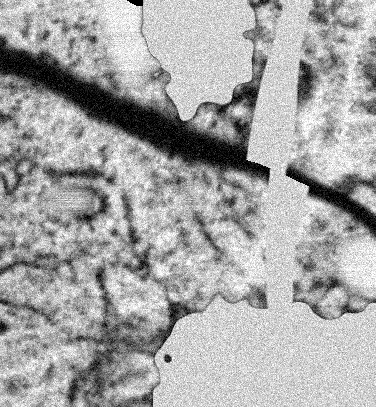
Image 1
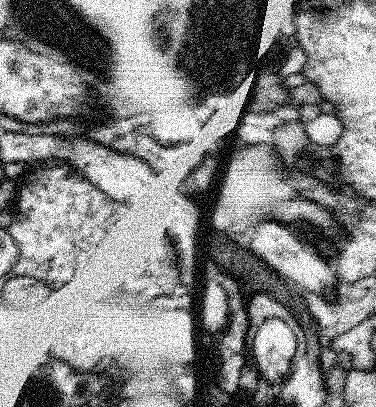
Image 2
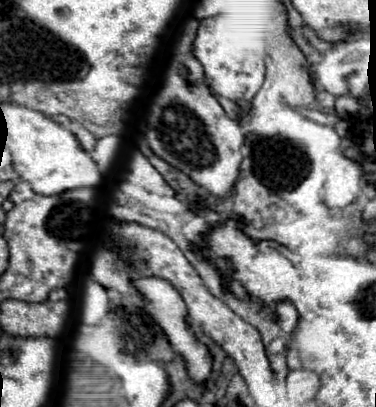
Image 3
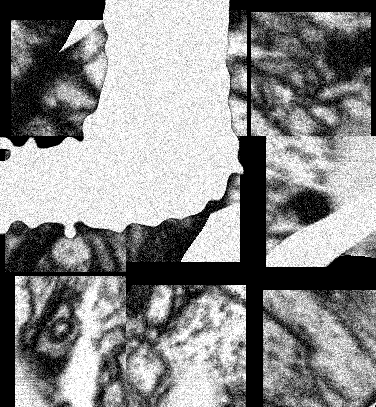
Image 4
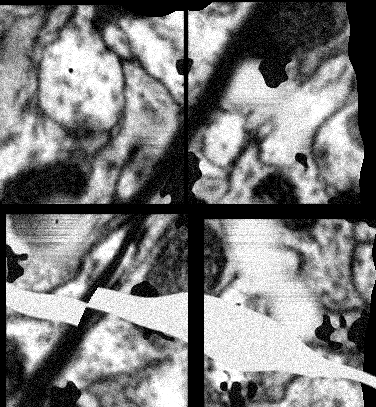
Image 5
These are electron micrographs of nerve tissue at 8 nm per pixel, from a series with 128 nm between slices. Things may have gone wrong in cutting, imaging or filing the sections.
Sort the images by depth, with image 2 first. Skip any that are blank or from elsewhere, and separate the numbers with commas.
2, 4, 1, 3, 5

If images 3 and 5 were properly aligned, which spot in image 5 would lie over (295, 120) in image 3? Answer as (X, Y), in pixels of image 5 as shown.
(26, 160)

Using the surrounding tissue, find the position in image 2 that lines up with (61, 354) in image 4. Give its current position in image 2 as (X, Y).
(284, 368)

